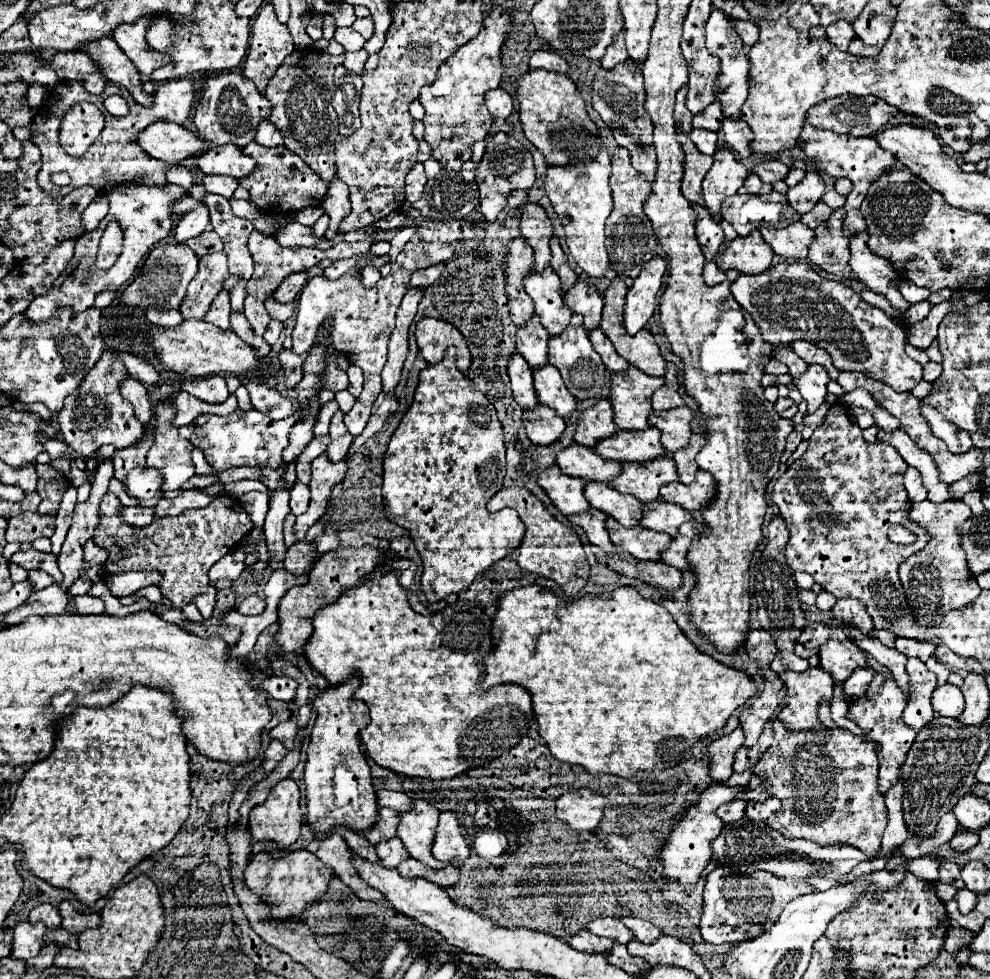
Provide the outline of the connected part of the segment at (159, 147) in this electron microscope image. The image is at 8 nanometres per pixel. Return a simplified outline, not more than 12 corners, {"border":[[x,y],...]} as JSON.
{"border":[[155,122],[135,142],[169,164],[203,152],[203,140],[175,122]]}

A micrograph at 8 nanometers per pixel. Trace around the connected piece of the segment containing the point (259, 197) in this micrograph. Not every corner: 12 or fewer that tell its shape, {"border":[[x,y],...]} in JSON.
{"border":[[247,144],[255,172],[239,184],[255,206],[321,206],[327,186],[287,148]]}

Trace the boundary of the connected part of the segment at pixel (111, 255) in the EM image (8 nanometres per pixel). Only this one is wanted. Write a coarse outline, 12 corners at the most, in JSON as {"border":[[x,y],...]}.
{"border":[[109,224],[97,254],[99,268],[111,268],[121,252],[119,224]]}

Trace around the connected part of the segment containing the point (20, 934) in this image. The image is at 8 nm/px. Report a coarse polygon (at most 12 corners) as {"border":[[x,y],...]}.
{"border":[[43,924],[13,928],[13,958],[29,960],[45,946]]}

